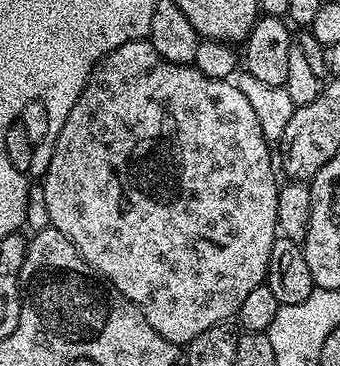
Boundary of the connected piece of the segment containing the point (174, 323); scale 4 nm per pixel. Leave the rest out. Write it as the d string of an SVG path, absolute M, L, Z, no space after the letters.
M134 39L132 43L121 45L117 50L111 51L91 72L91 76L87 78L85 89L81 93L81 97L77 97L77 105L73 105L73 109L69 109L66 115L62 116L60 125L57 127L57 134L54 136L55 144L53 145L53 157L49 157L49 169L42 175L41 184L45 193L46 208L49 209L50 226L55 227L60 233L70 241L73 246L79 250L81 257L90 265L91 270L102 275L108 280L112 287L124 295L129 301L133 301L133 305L137 305L141 309L141 313L145 313L145 321L149 321L149 325L153 325L153 329L157 329L157 333L161 333L161 337L165 337L165 341L176 345L186 345L193 341L193 337L197 337L201 333L205 333L205 329L210 327L218 327L228 322L227 318L238 316L241 309L241 301L245 301L245 297L249 297L249 293L253 293L253 289L264 286L267 270L269 269L269 252L273 250L277 238L278 227L278 195L280 191L280 180L275 180L275 171L277 175L277 167L271 164L271 155L273 159L273 151L269 146L269 140L263 135L262 124L257 119L252 105L244 93L234 87L227 85L225 79L214 79L213 77L205 77L205 73L201 73L194 65L186 63L174 63L173 61L165 61L165 57L161 57L161 53L157 53L157 49L153 49L153 45L147 39Z

